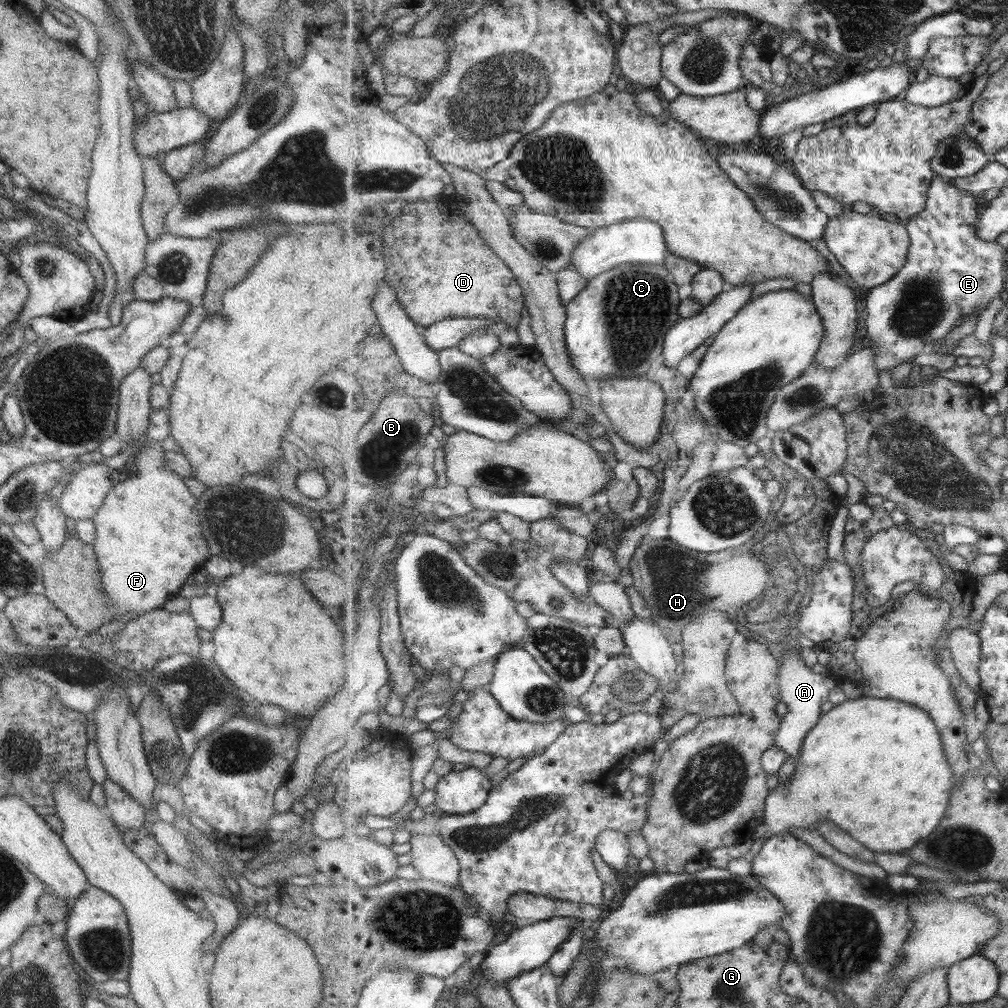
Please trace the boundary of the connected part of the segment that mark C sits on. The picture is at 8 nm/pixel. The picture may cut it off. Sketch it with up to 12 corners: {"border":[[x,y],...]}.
{"border":[[623,264],[566,306],[583,377],[645,378],[681,319],[669,269]]}

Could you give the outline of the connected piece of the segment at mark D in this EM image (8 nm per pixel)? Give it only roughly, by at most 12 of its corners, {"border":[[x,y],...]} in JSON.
{"border":[[437,195],[394,210],[387,280],[422,329],[514,330],[515,273]]}

